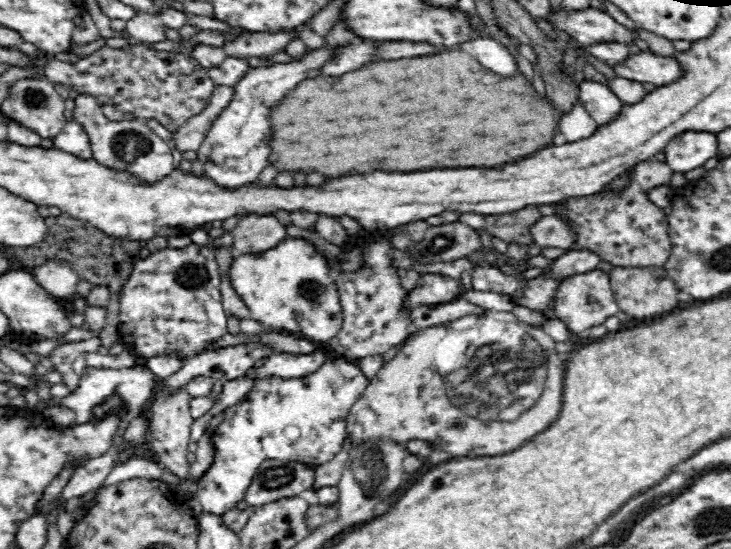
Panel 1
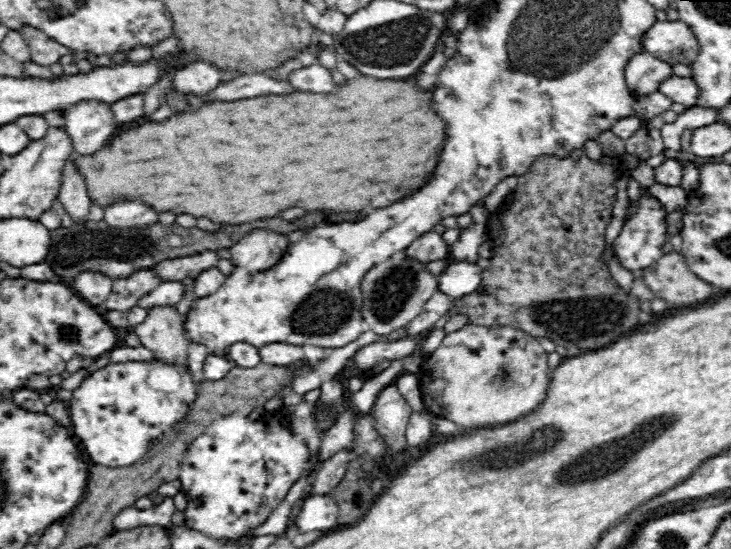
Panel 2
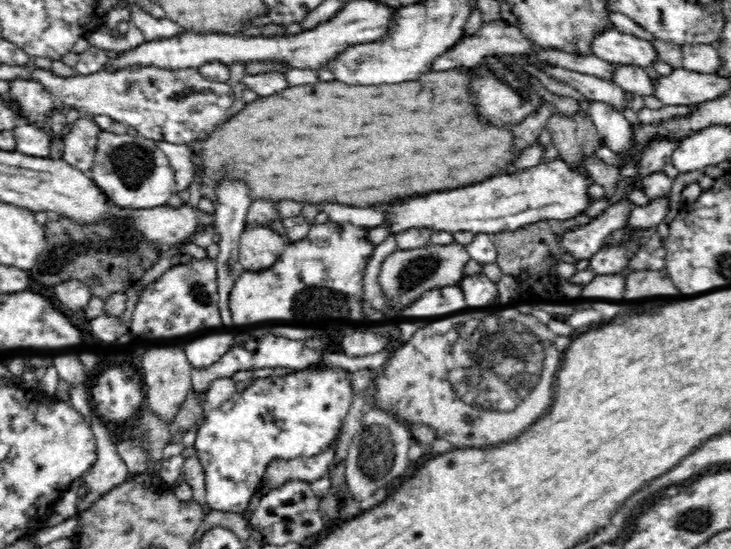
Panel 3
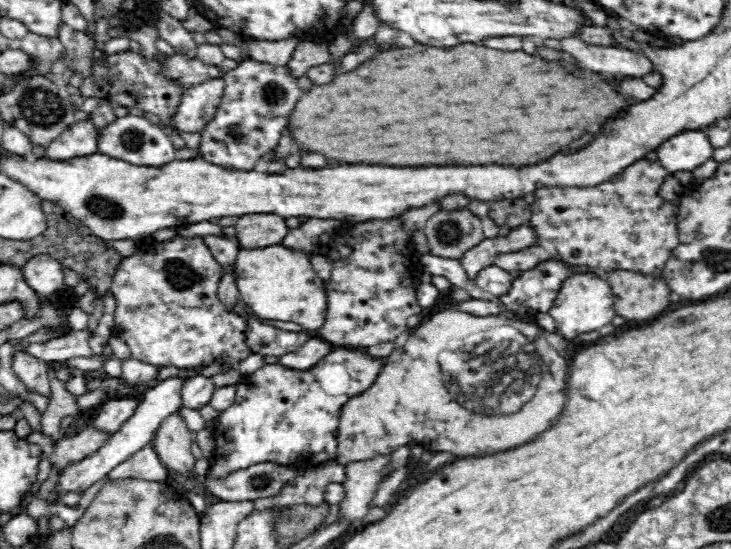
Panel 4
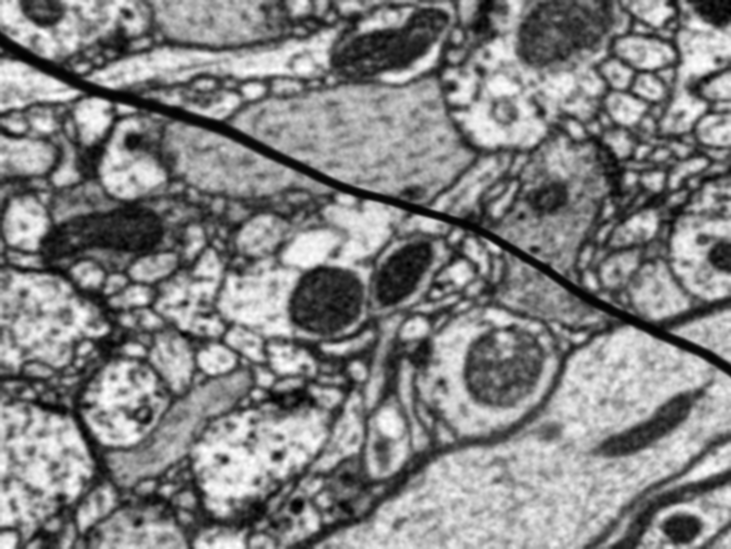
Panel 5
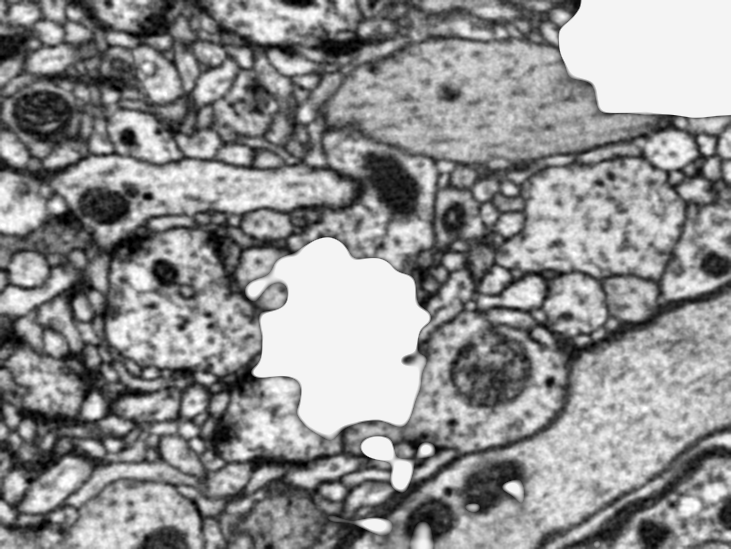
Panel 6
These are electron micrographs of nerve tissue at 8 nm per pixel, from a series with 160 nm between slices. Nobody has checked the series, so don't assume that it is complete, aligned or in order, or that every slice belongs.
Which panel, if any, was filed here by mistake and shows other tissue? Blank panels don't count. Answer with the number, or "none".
none

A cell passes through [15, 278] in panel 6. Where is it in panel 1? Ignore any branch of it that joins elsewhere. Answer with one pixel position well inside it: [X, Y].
[58, 279]

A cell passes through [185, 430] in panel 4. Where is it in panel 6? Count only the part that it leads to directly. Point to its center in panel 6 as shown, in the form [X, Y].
[174, 449]

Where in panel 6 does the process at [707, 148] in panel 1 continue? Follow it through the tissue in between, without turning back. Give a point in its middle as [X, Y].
[671, 150]

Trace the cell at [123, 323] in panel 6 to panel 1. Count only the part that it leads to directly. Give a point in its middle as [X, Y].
[172, 304]

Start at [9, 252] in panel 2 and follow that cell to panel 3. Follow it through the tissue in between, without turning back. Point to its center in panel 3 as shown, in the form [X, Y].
[10, 235]

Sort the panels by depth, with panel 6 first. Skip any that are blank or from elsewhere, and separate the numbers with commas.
6, 4, 1, 3, 5, 2

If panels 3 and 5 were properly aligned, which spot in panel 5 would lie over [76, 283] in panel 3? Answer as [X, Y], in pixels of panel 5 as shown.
[78, 259]

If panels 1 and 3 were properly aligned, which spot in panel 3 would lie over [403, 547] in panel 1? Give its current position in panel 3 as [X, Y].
[402, 542]

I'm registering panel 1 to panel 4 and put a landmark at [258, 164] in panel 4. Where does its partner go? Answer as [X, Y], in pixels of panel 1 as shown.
[258, 164]

